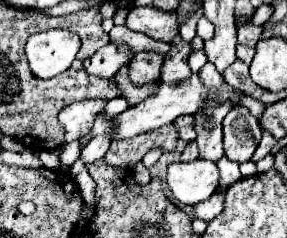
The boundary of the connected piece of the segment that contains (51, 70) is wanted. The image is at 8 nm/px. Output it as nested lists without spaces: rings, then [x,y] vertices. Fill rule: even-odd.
[[[65,29],[34,34],[27,40],[25,55],[35,77],[49,79],[69,69],[81,47],[79,36]]]

